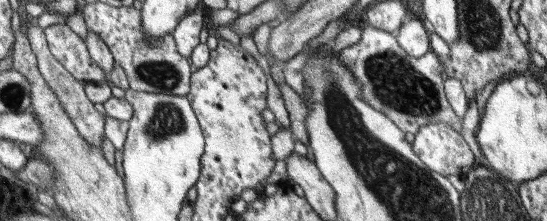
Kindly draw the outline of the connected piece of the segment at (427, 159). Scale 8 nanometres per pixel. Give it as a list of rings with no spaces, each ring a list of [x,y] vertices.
[[[427,124],[415,134],[412,145],[419,159],[435,173],[465,177],[476,162],[462,135],[447,124]]]

